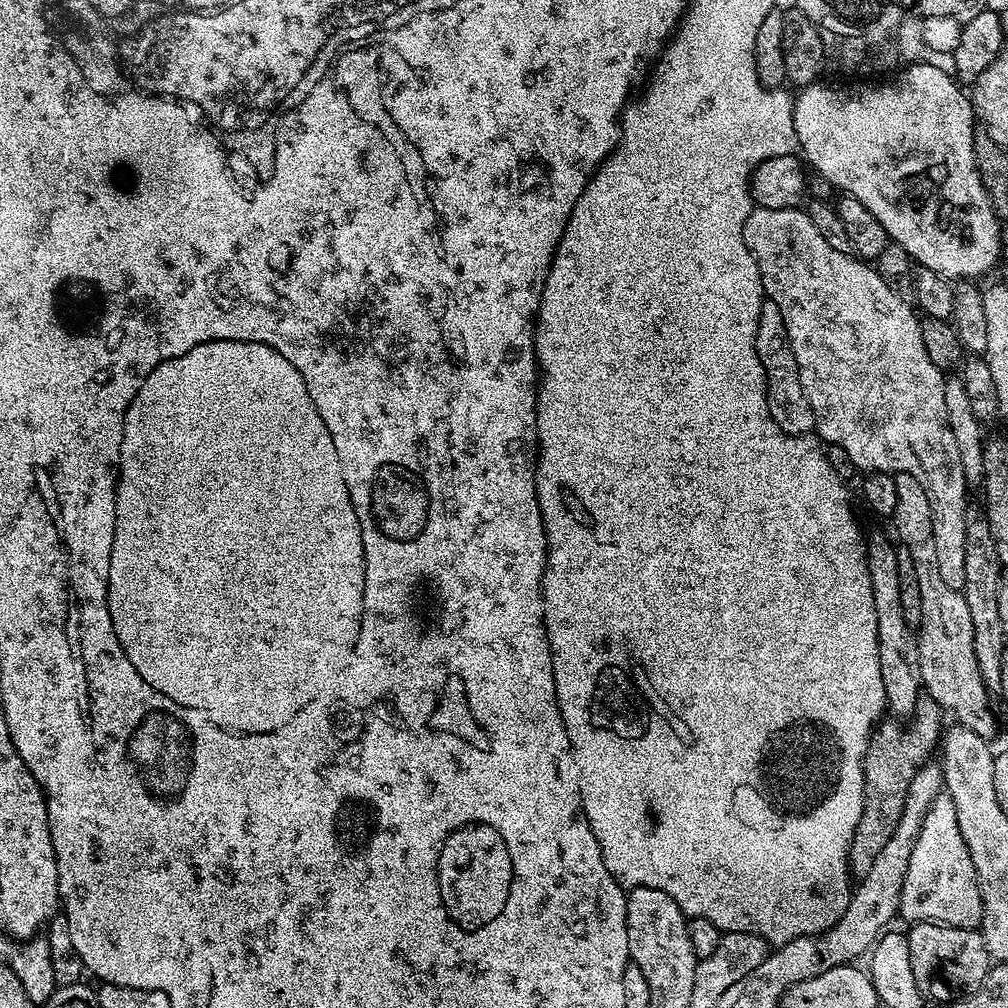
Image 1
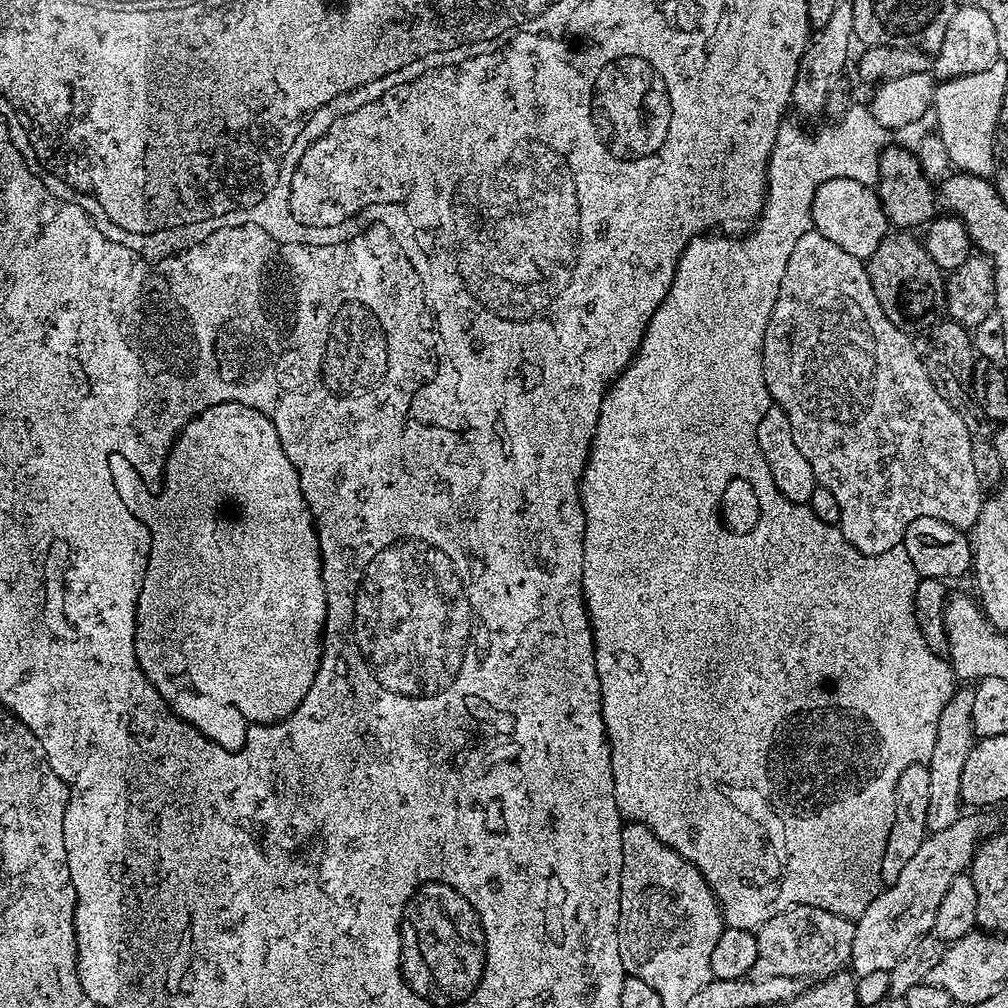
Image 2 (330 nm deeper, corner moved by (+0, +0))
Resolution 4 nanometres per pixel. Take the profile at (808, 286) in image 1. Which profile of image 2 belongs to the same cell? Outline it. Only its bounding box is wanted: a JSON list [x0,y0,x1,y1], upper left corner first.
[760,230,982,556]

